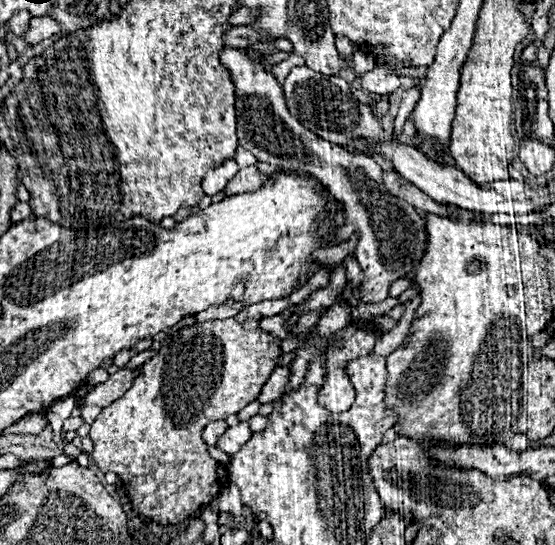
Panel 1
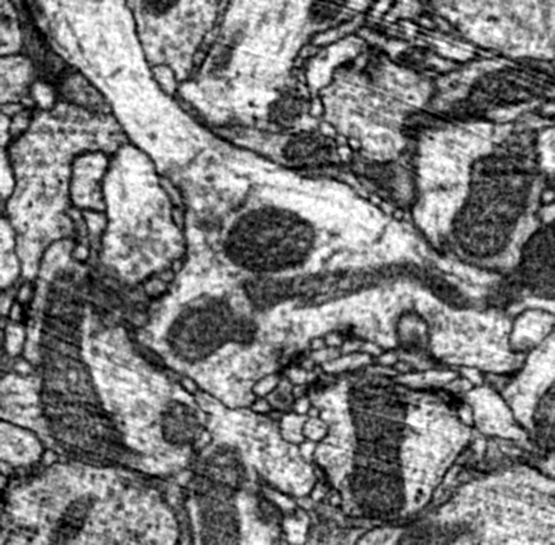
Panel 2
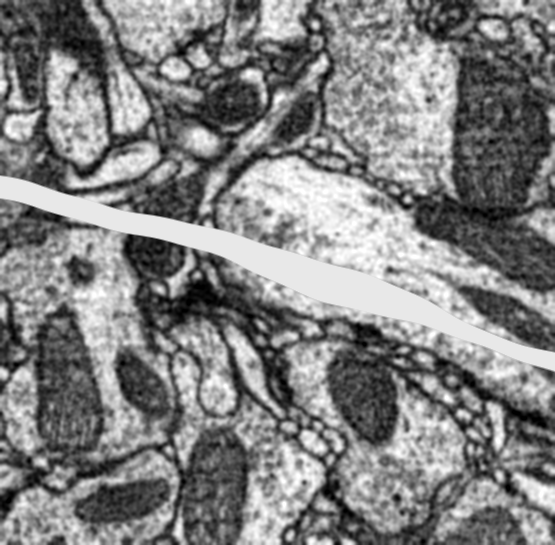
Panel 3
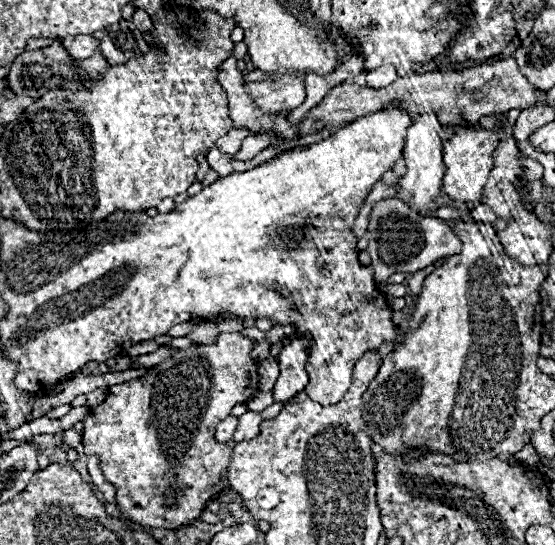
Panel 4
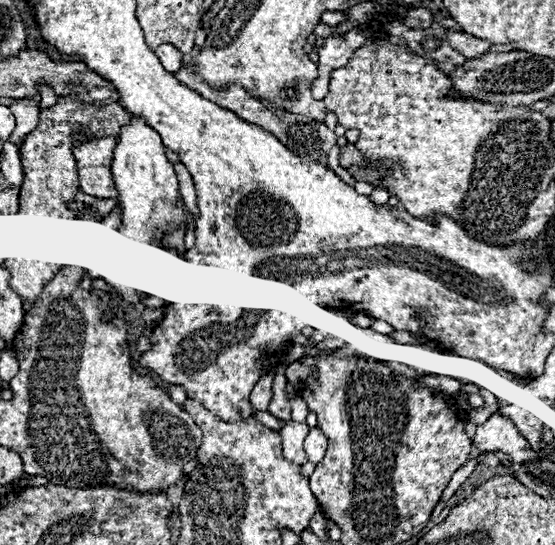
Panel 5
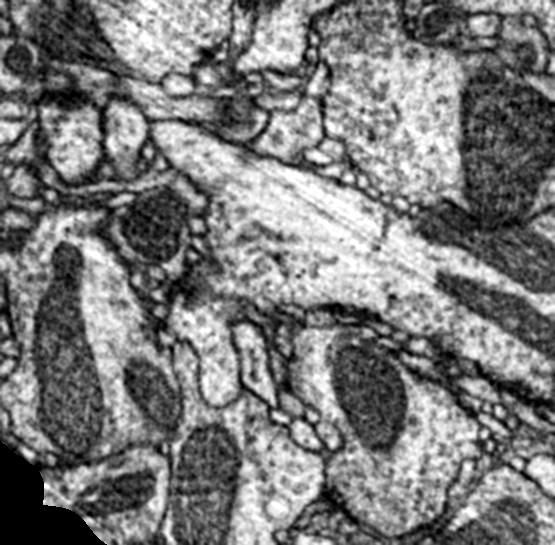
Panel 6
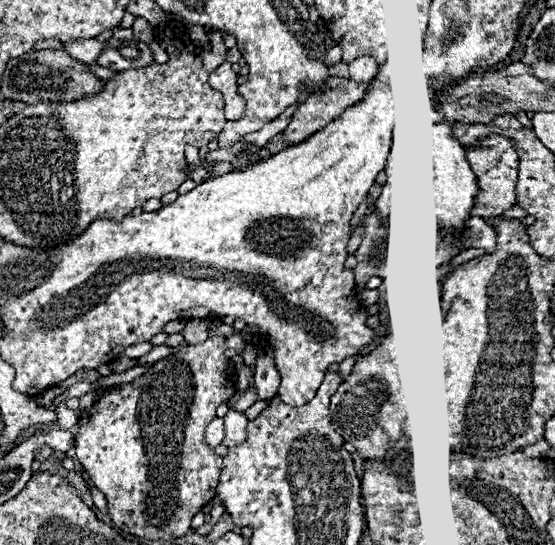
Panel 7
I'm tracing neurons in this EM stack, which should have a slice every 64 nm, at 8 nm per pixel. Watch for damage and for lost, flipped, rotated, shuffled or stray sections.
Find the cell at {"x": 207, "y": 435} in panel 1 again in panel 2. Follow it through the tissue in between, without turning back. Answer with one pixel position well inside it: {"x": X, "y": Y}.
{"x": 316, "y": 430}

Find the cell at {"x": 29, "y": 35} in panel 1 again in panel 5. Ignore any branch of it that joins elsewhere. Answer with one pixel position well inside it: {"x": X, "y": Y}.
{"x": 470, "y": 46}

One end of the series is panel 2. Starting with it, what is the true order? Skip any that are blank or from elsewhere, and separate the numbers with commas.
2, 5, 7, 4, 6, 3, 1

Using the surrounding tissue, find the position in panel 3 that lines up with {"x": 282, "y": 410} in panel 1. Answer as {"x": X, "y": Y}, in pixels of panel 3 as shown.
{"x": 269, "y": 415}

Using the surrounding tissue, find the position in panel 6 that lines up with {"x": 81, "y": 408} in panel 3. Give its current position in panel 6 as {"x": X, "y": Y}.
{"x": 84, "y": 400}

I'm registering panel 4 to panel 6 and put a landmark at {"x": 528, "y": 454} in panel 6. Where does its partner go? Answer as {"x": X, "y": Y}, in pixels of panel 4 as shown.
{"x": 36, "y": 449}

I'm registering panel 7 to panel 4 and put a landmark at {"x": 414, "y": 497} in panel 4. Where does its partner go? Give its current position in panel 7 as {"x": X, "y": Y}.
{"x": 399, "y": 491}

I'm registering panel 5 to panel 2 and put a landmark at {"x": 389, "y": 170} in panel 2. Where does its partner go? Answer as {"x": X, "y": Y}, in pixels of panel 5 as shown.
{"x": 381, "y": 163}

